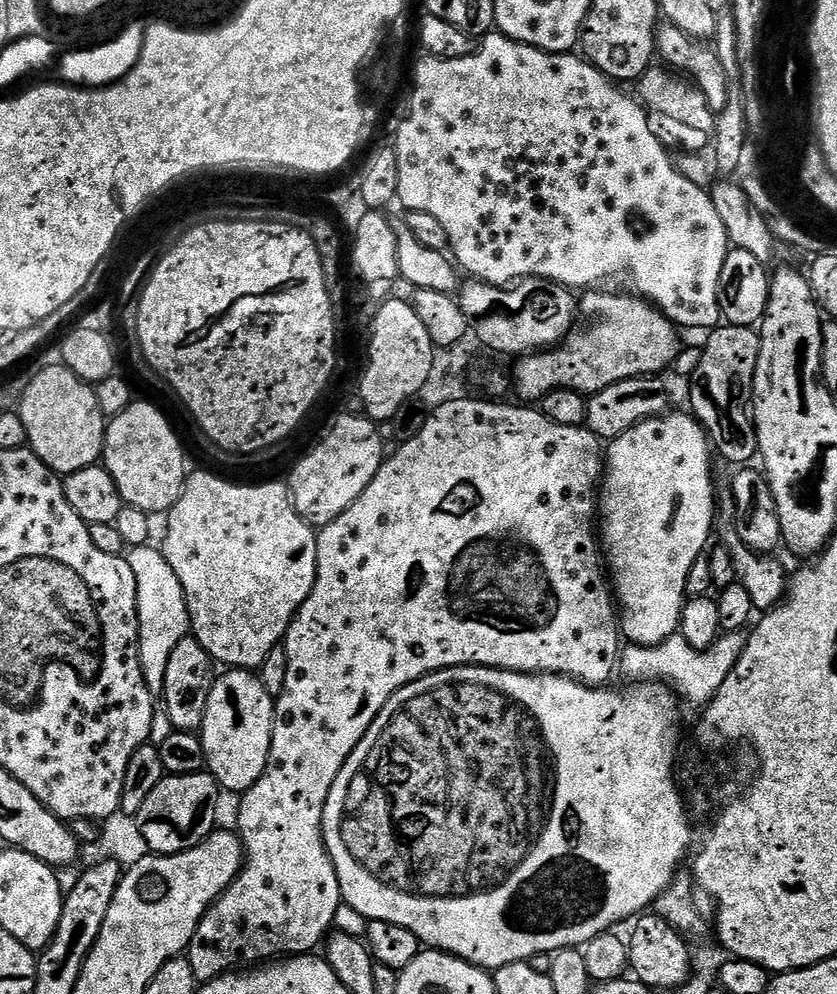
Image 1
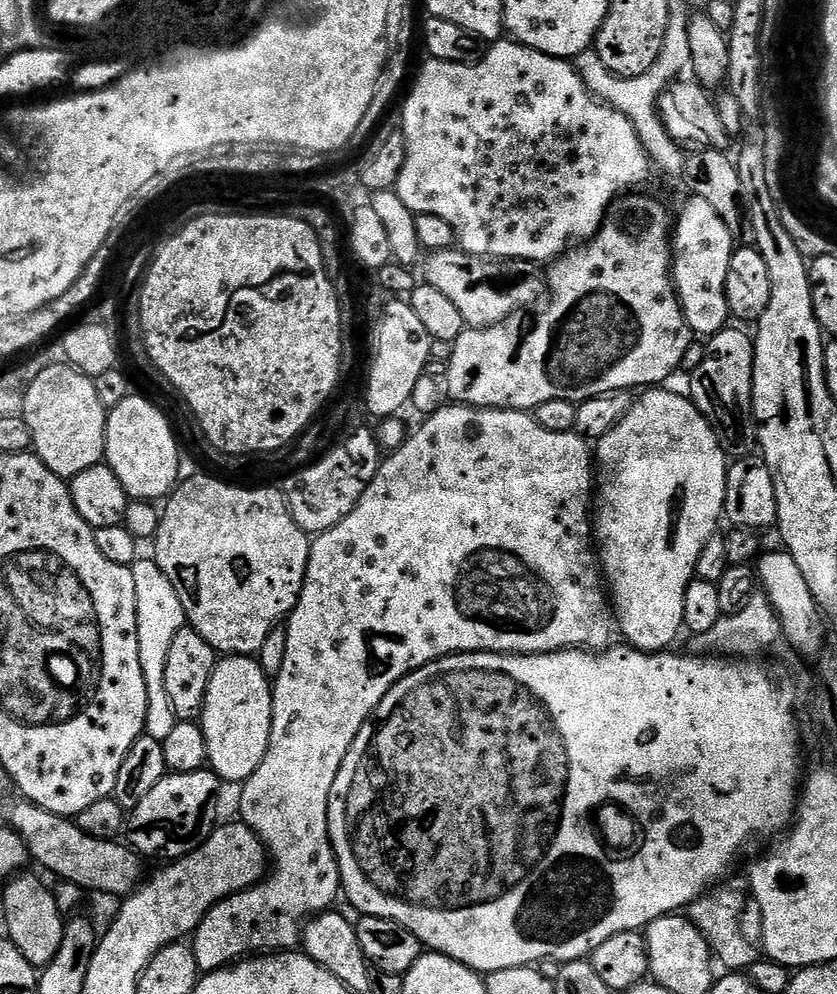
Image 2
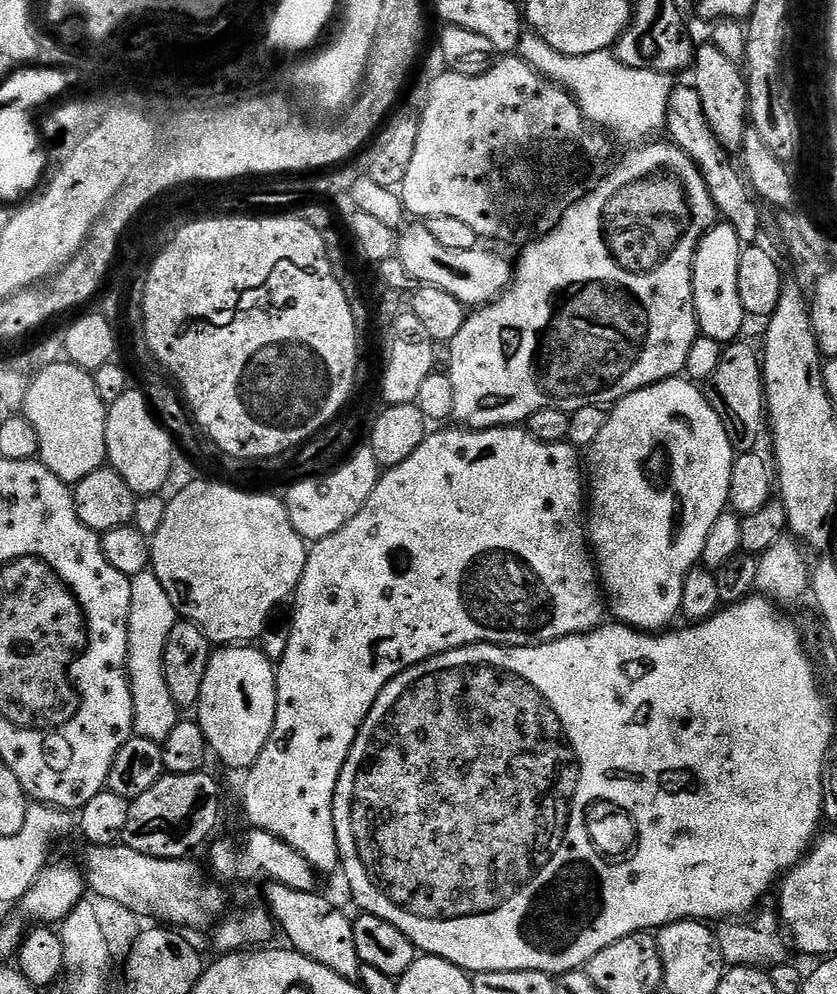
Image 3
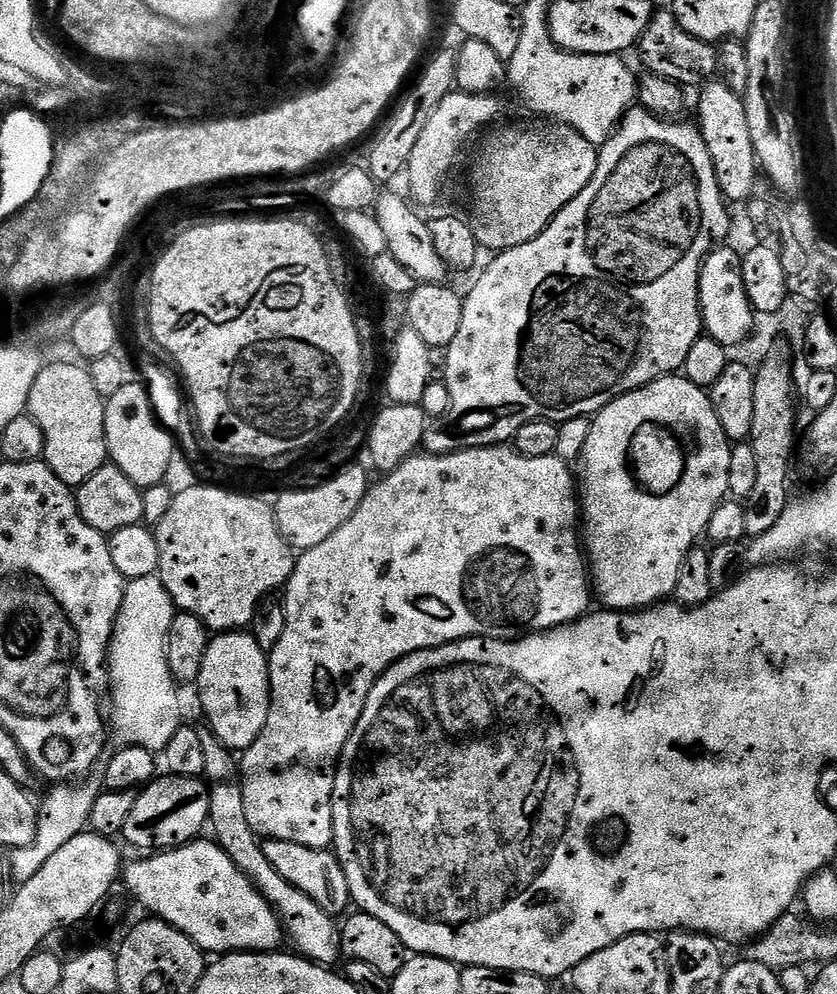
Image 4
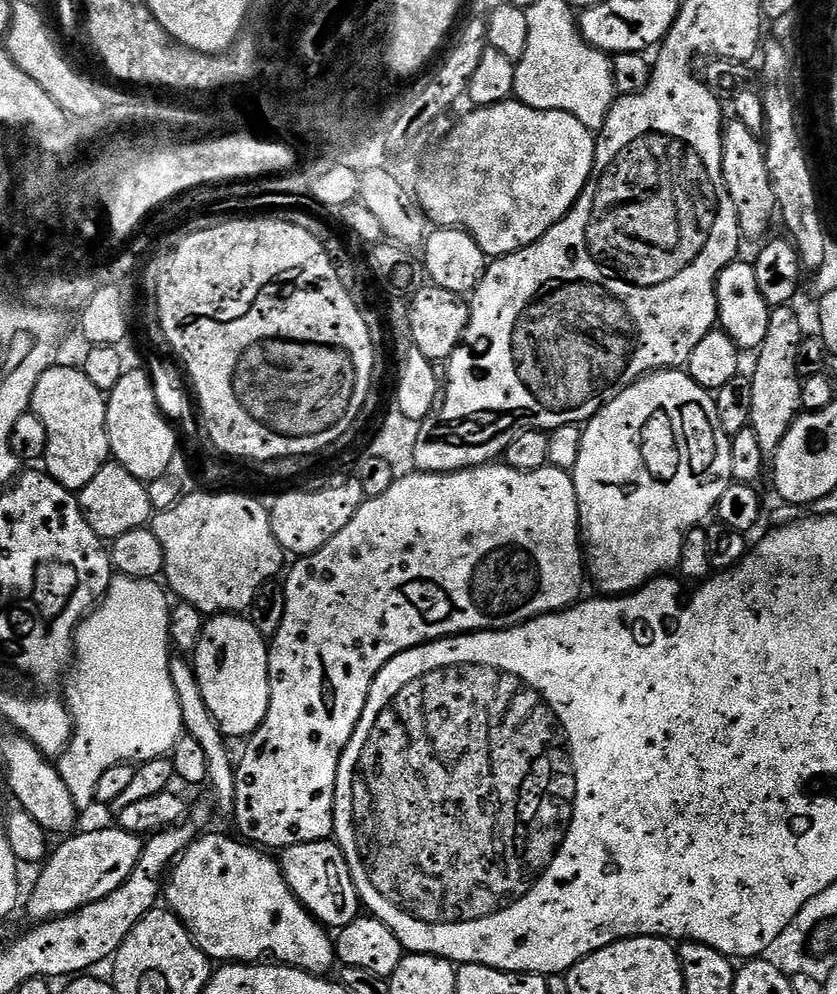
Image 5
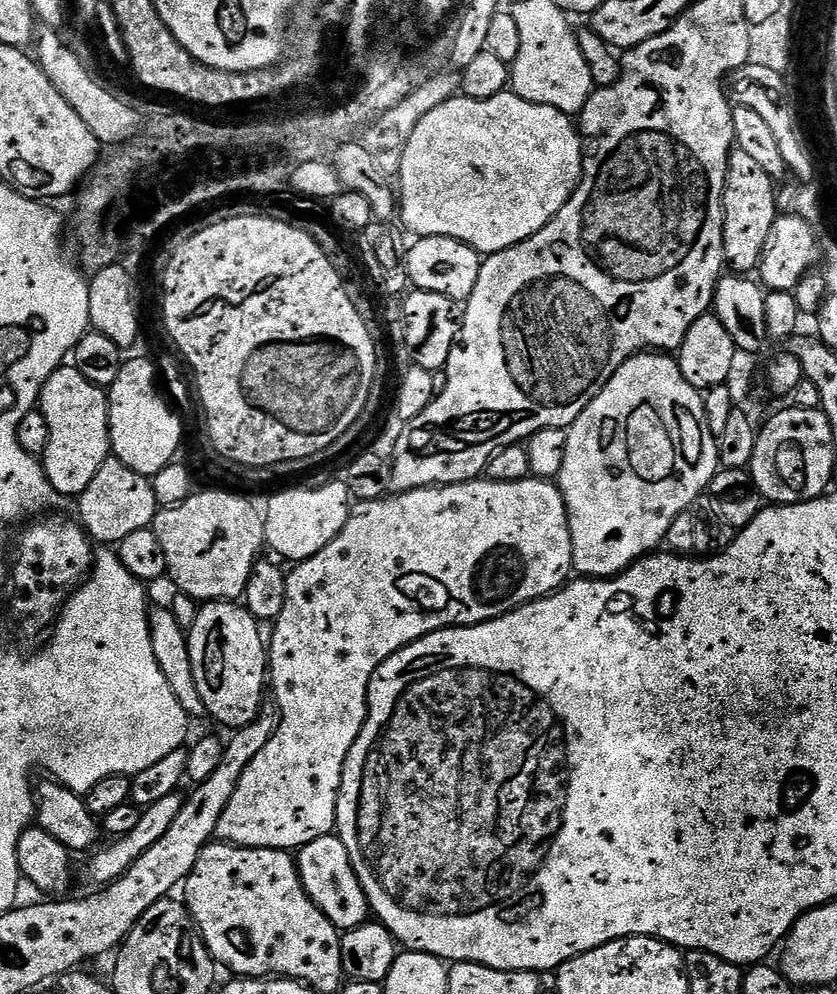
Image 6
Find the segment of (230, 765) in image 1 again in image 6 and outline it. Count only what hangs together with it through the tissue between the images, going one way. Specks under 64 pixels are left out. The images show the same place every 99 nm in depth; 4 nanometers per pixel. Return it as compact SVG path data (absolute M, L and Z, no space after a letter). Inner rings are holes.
M218 600L201 607L194 626L188 632L190 662L194 662L194 682L198 682L198 694L202 694L208 716L225 724L228 730L246 726L262 710L260 699L264 692L266 696L269 667L266 640L260 637L260 628L247 607Z

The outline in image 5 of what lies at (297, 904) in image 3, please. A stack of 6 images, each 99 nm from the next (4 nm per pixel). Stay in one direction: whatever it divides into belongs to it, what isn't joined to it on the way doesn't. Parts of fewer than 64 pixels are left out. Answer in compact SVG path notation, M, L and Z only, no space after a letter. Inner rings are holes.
M176 654L171 657L170 662L170 682L174 682L174 694L178 694L178 706L182 706L182 718L184 719L184 730L187 735L194 738L194 742L198 742L198 746L202 746L202 751L206 753L206 770L208 771L207 787L212 787L210 793L211 799L214 801L215 807L224 816L231 817L236 810L236 764L234 756L232 760L232 752L228 749L229 741L223 732L220 731L220 725L216 723L215 718L210 714L210 706L206 706L206 698L202 698L202 686L198 686L198 678L196 677L196 669L191 663L188 664L183 655Z

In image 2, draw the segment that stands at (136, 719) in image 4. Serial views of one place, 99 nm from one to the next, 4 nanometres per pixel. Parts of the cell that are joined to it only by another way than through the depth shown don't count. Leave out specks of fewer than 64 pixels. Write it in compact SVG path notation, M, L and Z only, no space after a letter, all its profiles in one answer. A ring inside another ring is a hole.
M137 559L131 565L134 574L134 594L138 610L138 654L142 658L142 674L146 678L146 694L148 695L148 727L147 735L158 741L164 741L170 730L178 722L174 714L174 706L170 706L170 698L166 698L166 657L170 645L174 642L174 634L186 627L182 601L178 599L178 590L170 583L170 578L162 574L155 559Z

